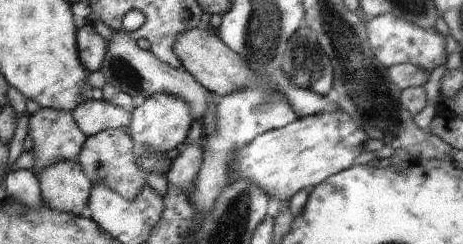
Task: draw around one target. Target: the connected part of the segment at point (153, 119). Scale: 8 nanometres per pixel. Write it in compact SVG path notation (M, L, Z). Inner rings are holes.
M158 92L148 97L141 106L138 106L130 113L129 136L136 146L144 146L150 150L166 152L174 150L188 138L190 126L194 124L192 112L188 104L174 92Z

